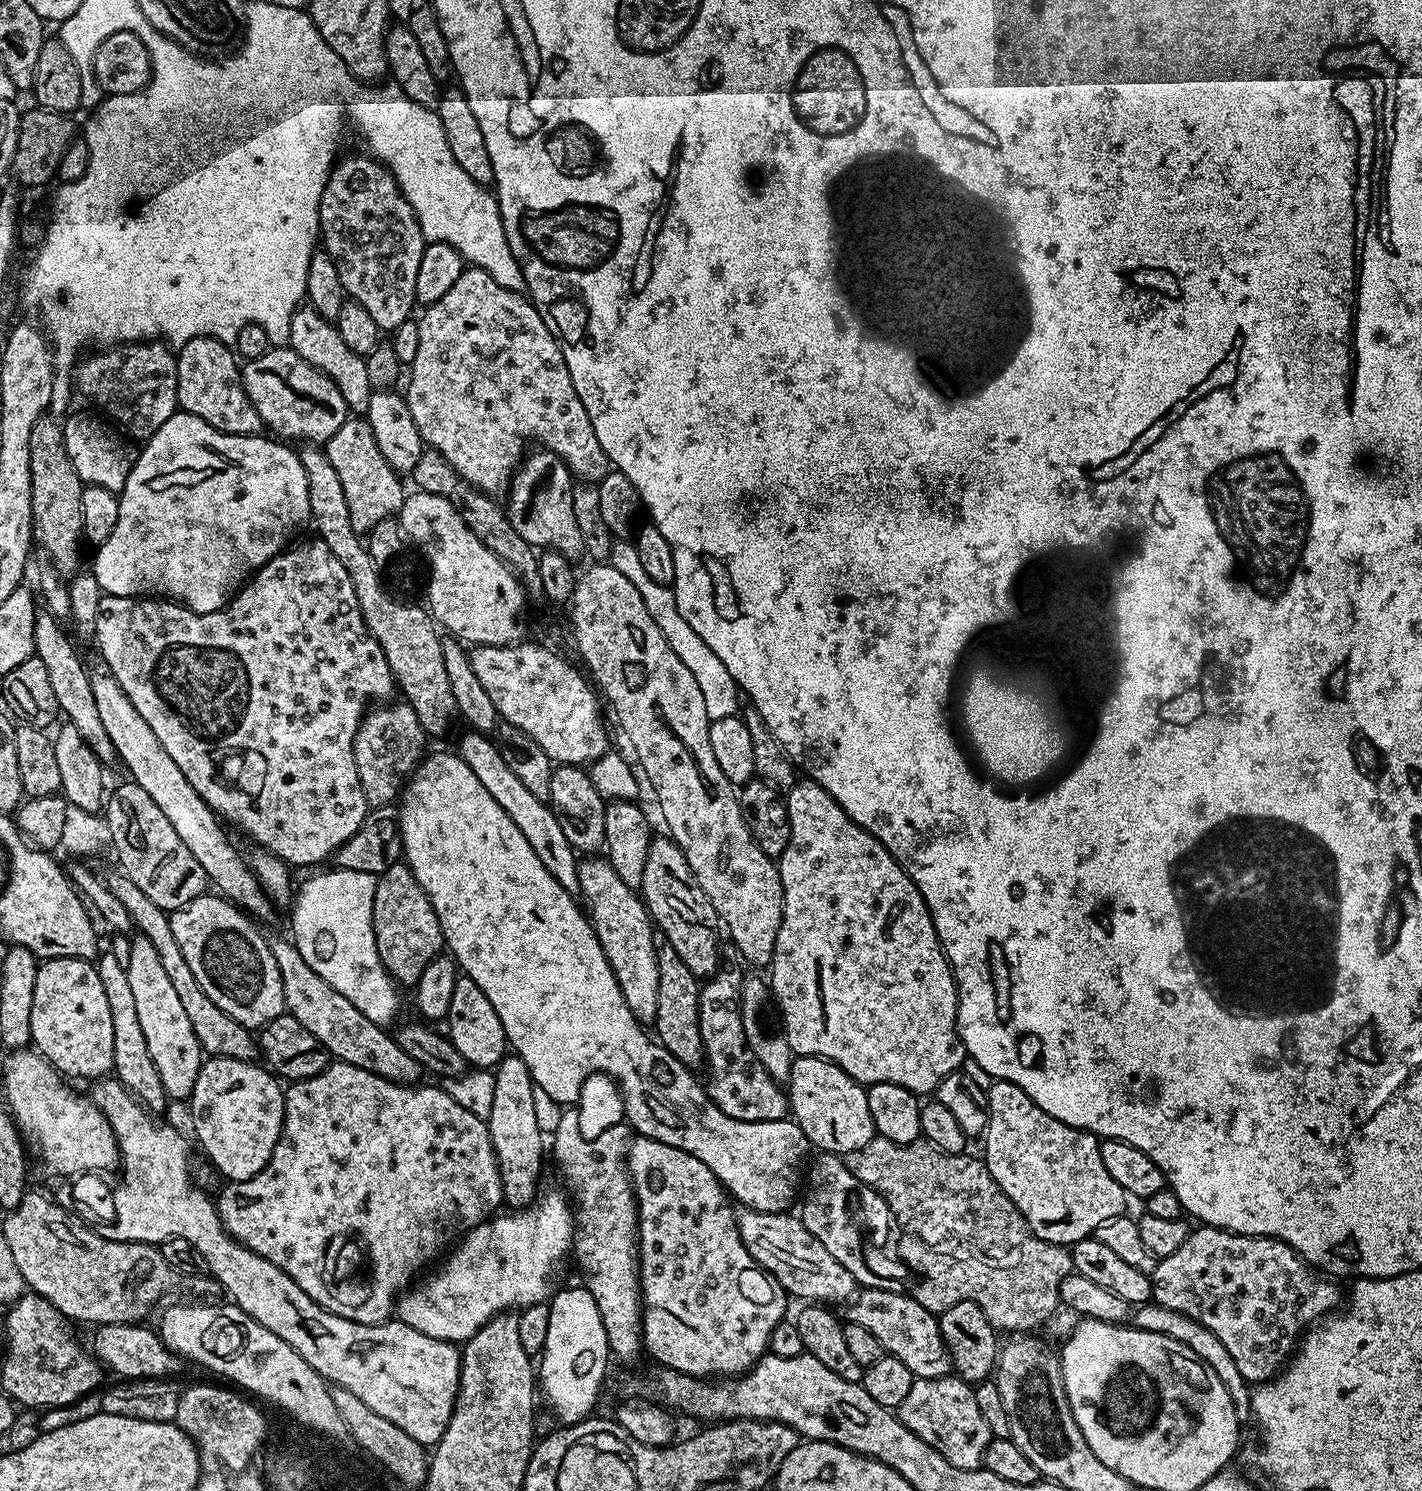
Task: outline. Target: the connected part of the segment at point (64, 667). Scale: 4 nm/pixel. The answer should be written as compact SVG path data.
M56 618L37 619L34 626L34 655L46 665L46 674L50 677L50 687L54 690L56 707L61 713L64 712L67 719L78 726L78 734L94 750L94 754L101 764L111 766L117 763L118 757L114 750L114 742L110 742L110 734L102 727L102 722L98 719L98 705L94 703L94 690L90 690L90 672L84 669L84 664L80 661L80 656L76 653L76 648L72 645L73 637L60 629L61 621Z

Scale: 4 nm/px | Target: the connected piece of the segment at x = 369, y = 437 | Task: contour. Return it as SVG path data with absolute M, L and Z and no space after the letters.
M349 418L340 427L338 434L330 438L326 445L330 458L330 466L334 466L338 479L342 481L342 490L346 490L346 506L350 506L350 522L358 534L366 534L378 522L395 517L404 505L406 487L401 477L382 458L382 450L378 448L378 438L374 438L374 430L367 419Z

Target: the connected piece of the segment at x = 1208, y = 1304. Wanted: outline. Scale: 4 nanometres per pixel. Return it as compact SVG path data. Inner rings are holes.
M1200 1226L1197 1229L1197 1232L1196 1229L1189 1231L1186 1242L1182 1242L1182 1246L1178 1246L1178 1250L1174 1250L1174 1254L1170 1254L1170 1258L1157 1260L1156 1268L1151 1275L1152 1300L1170 1310L1174 1310L1178 1314L1194 1318L1194 1322L1198 1322L1210 1329L1218 1337L1218 1342L1222 1342L1222 1346L1226 1346L1230 1358L1234 1358L1234 1366L1238 1366L1244 1380L1249 1382L1271 1380L1273 1376L1281 1371L1282 1366L1287 1365L1306 1329L1317 1323L1318 1318L1341 1307L1342 1292L1340 1296L1340 1288L1336 1285L1339 1283L1327 1275L1317 1274L1301 1258L1300 1253L1295 1252L1291 1246L1281 1240L1271 1240L1269 1236L1239 1236L1237 1232L1226 1232L1222 1228L1209 1228L1207 1226Z

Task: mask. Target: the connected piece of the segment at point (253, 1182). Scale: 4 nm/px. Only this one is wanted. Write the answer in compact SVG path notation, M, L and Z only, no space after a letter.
M339 1062L329 1063L326 1070L305 1080L291 1081L284 1093L284 1125L280 1131L280 1141L274 1146L274 1154L270 1154L270 1162L266 1162L261 1172L248 1180L225 1183L220 1196L215 1197L222 1226L238 1243L254 1250L254 1254L264 1260L274 1262L274 1266L278 1266L300 1289L310 1294L318 1306L350 1322L385 1323L393 1315L398 1293L407 1289L421 1275L419 1272L423 1270L424 1263L427 1260L439 1261L457 1243L458 1238L489 1219L499 1209L496 1207L501 1207L504 1199L500 1167L487 1123L460 1106L450 1094L444 1092L443 1087L420 1087L397 1084L395 1080L370 1074L370 1070L362 1070L362 1066Z

